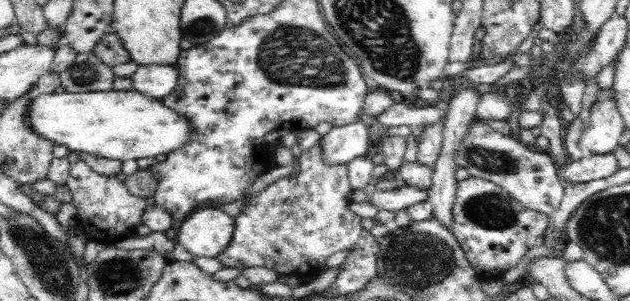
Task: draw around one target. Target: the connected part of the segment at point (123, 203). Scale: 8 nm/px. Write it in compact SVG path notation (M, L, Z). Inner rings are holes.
M69 150L67 154L70 162L70 175L66 180L66 185L72 193L73 207L77 209L77 215L73 215L73 219L77 219L75 225L76 231L83 232L83 235L90 241L100 241L105 245L113 245L117 240L121 240L126 236L132 235L138 225L143 224L142 215L148 206L146 198L131 195L126 188L122 177L104 176L93 171L80 157Z

